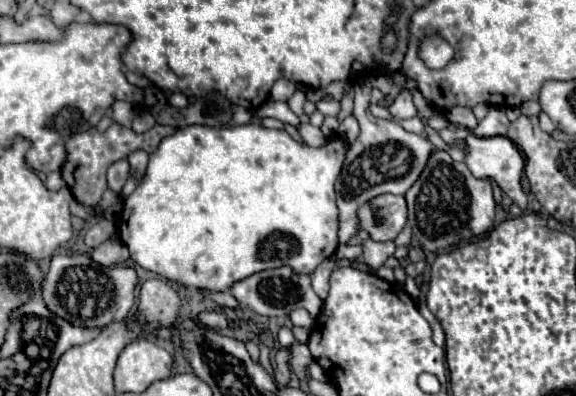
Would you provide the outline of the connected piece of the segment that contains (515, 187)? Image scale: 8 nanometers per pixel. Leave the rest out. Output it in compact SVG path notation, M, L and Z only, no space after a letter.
M475 134L467 136L469 144L469 156L465 158L465 164L473 172L475 178L491 178L499 184L499 188L521 208L527 208L527 196L521 190L521 174L523 174L523 156L517 150L517 146L507 136L493 136L493 138L479 138Z

